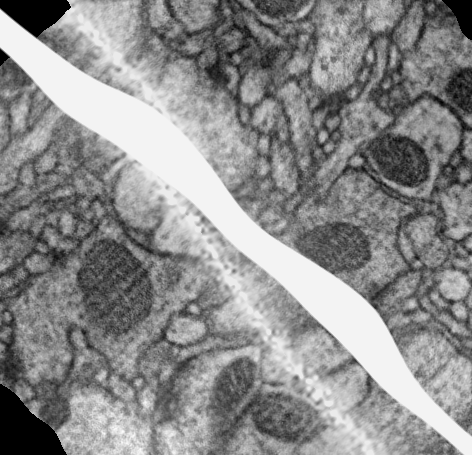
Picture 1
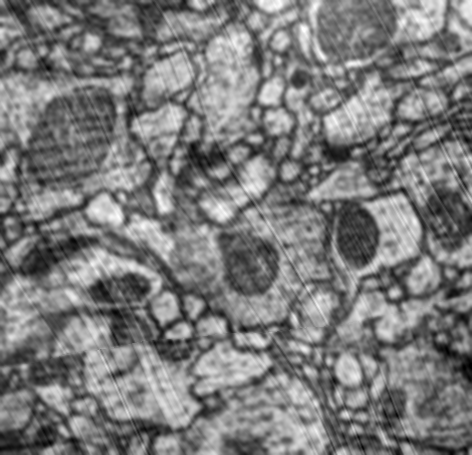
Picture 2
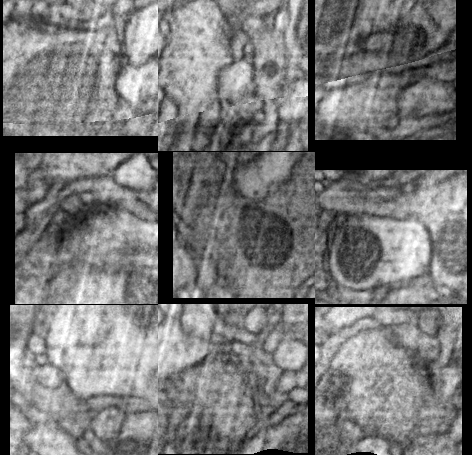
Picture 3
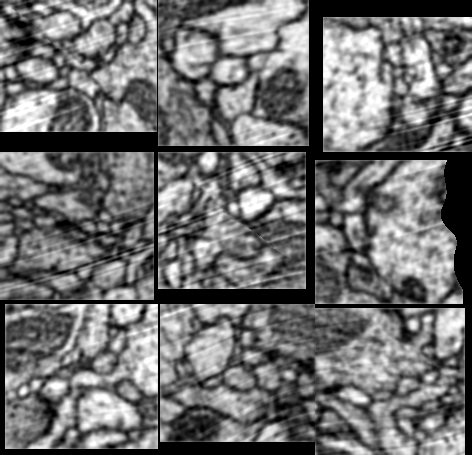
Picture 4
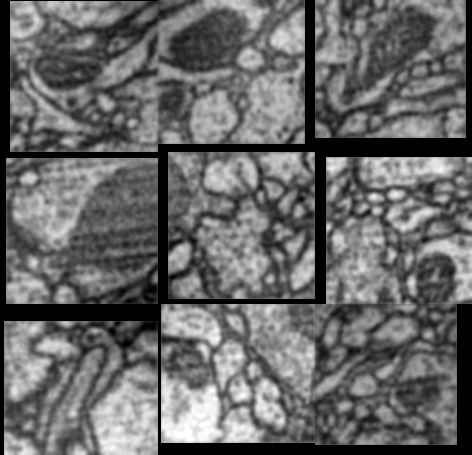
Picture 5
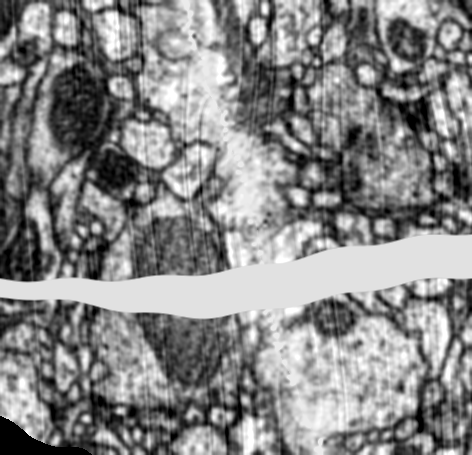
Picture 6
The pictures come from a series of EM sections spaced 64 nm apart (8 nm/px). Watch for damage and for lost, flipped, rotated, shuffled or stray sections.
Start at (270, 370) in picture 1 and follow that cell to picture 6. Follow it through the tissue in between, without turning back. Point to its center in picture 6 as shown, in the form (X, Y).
(356, 237)

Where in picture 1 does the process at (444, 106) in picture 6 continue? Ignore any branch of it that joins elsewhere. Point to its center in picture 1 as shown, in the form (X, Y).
(432, 249)

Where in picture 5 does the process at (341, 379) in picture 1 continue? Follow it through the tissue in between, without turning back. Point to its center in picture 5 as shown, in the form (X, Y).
(244, 436)

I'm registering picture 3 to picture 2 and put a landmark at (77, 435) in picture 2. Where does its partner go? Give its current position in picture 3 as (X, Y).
(31, 402)

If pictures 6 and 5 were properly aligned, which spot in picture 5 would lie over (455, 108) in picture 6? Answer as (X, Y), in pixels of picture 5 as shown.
(376, 336)

